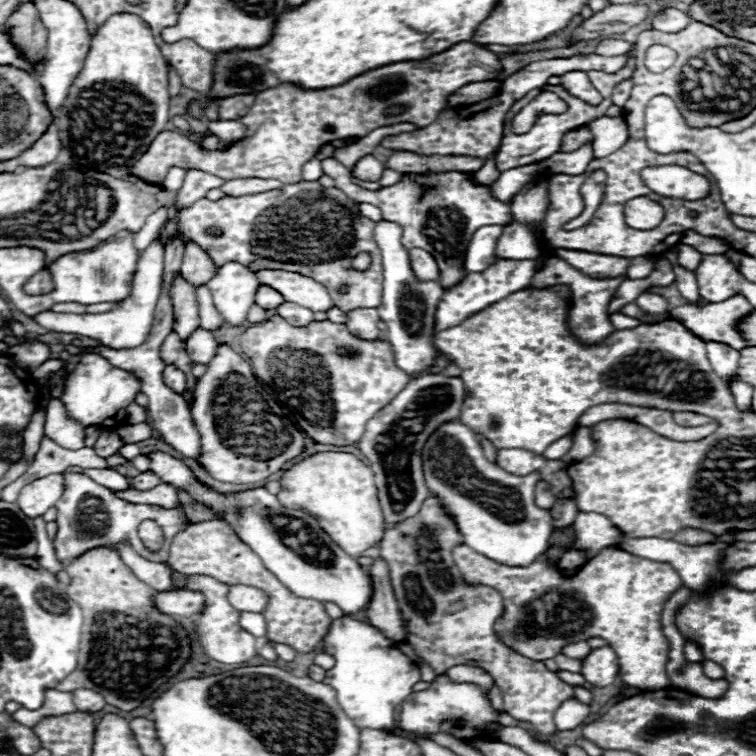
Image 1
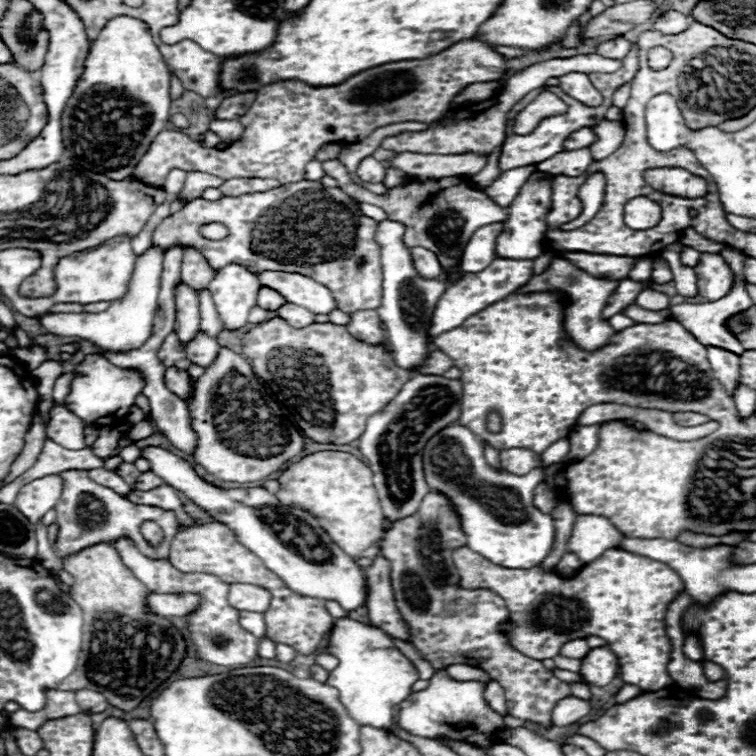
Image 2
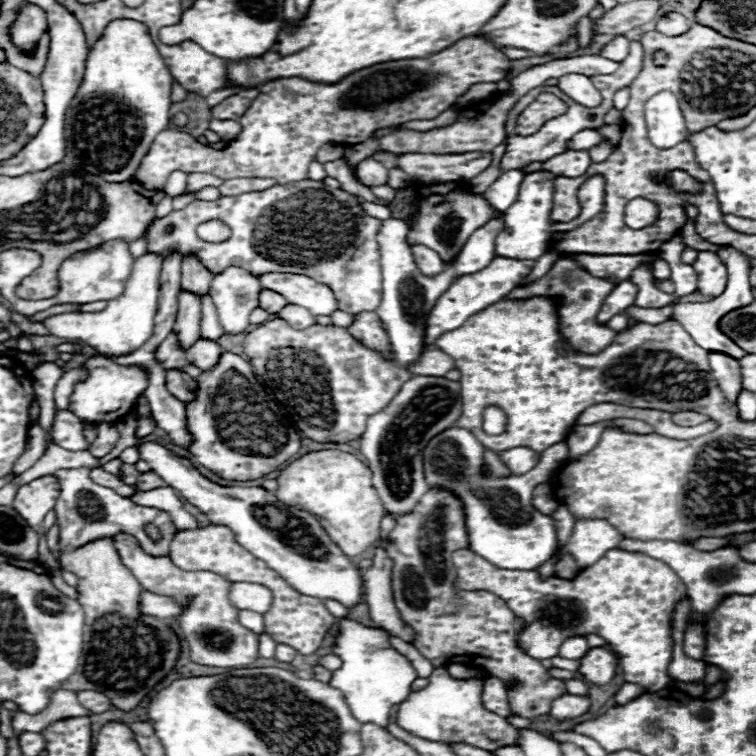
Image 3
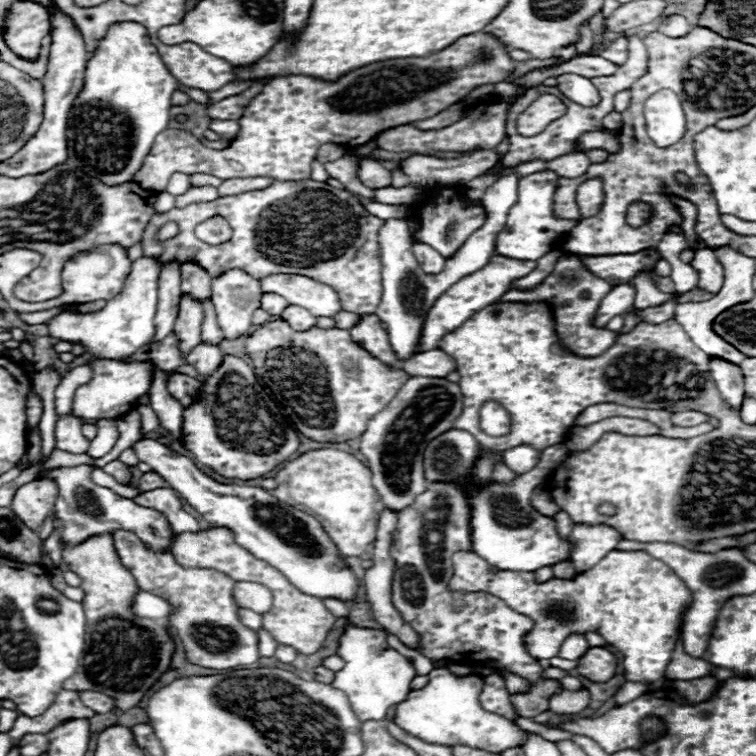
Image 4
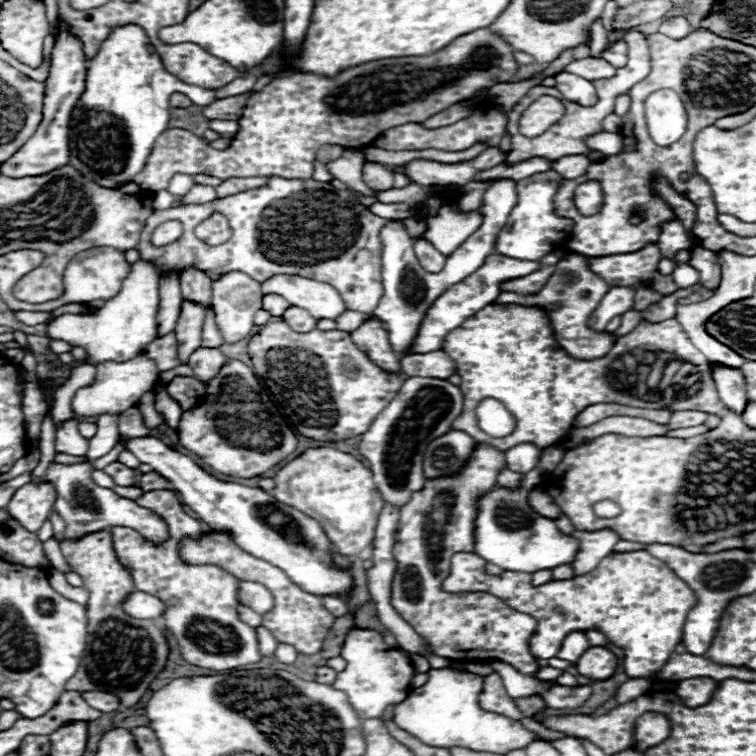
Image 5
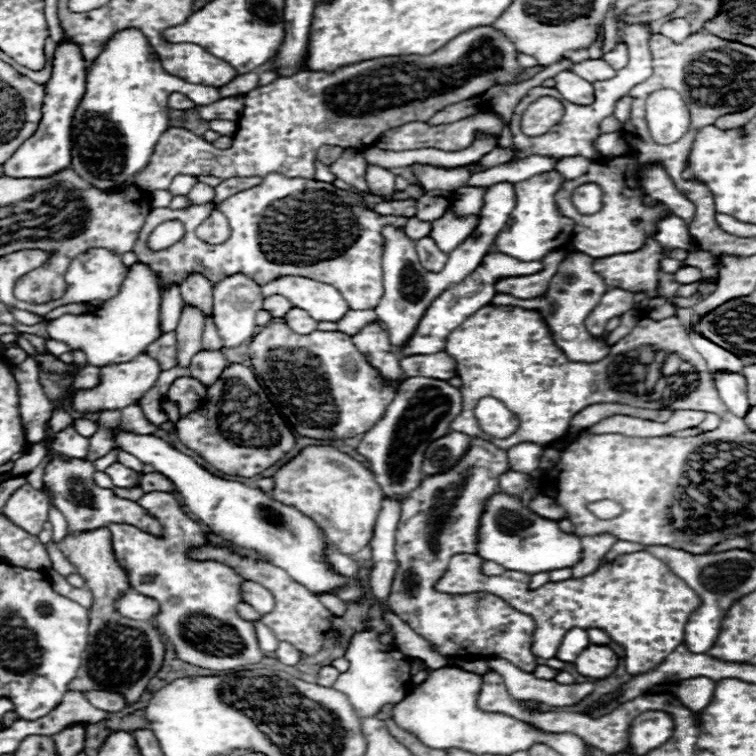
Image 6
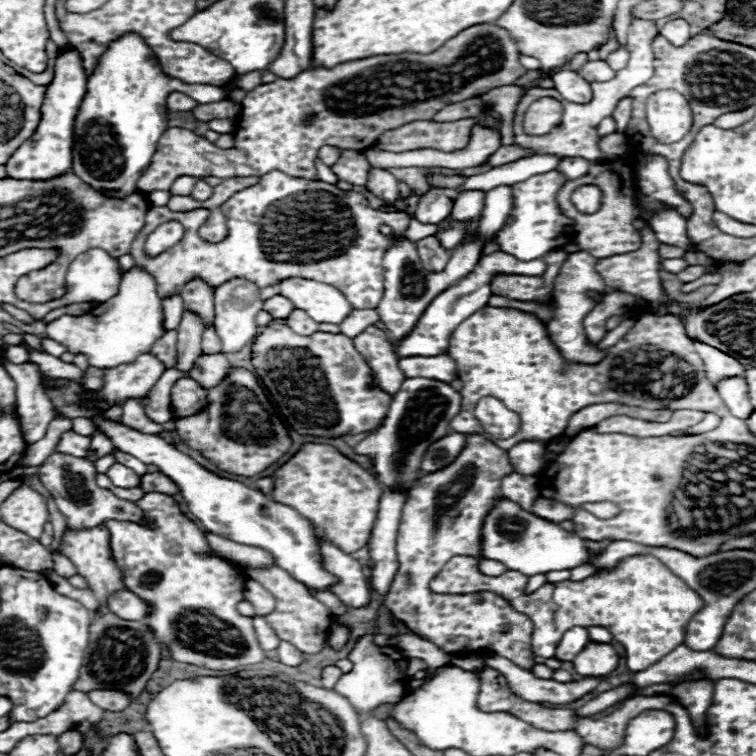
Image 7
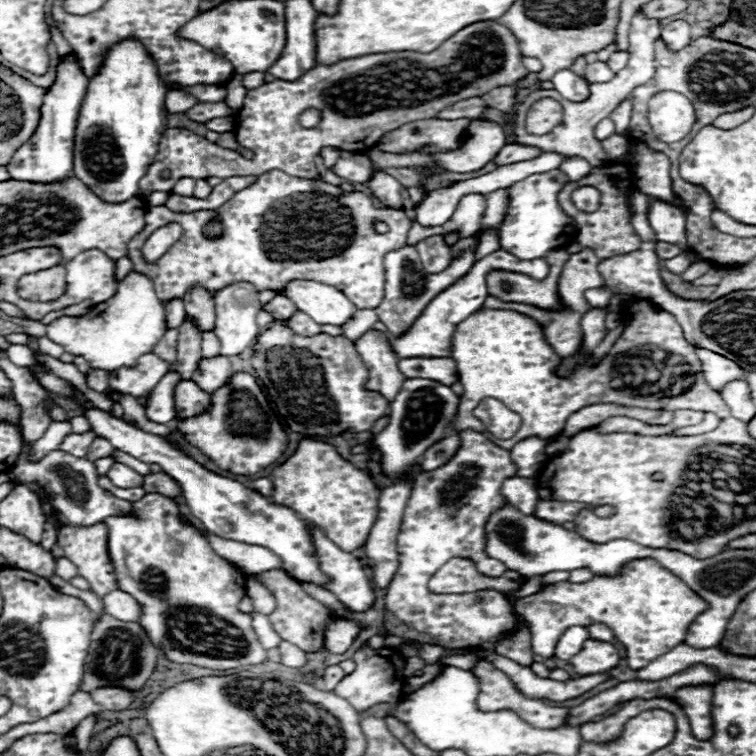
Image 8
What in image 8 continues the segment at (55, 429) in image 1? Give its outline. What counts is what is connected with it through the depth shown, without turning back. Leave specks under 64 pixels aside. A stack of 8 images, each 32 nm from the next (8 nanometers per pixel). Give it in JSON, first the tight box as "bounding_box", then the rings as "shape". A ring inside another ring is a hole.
{"bounding_box":[60,432,96,456],"shape":[[[86,432],[86,434],[68,434],[68,438],[64,438],[60,450],[72,454],[72,456],[86,456],[88,446],[94,442],[96,432]]]}

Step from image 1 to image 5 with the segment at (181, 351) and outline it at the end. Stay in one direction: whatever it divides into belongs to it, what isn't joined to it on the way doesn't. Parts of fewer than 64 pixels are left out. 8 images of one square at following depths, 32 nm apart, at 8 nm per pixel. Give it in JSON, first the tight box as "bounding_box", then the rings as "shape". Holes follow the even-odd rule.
{"bounding_box":[146,332,180,370],"shape":[[[170,332],[168,336],[156,338],[152,344],[148,344],[146,348],[146,356],[152,358],[160,370],[170,370],[174,366],[180,364],[178,360],[178,342],[174,332]]]}

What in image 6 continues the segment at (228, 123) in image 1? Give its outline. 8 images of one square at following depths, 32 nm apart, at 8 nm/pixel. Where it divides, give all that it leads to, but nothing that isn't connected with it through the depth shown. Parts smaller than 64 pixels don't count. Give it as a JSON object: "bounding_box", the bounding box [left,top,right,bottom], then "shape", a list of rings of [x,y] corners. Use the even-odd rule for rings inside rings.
{"bounding_box":[208,120,238,136],"shape":[[[210,120],[208,124],[210,124],[210,130],[218,132],[220,136],[234,136],[234,132],[238,128],[236,122],[232,122],[232,120]]]}

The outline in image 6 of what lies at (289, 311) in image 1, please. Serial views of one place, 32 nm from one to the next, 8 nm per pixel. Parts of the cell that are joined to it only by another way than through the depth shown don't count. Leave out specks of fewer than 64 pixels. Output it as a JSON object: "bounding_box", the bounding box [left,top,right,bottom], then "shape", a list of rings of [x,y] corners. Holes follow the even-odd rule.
{"bounding_box":[284,308,318,334],"shape":[[[292,308],[292,312],[288,312],[288,316],[284,316],[284,322],[296,332],[296,334],[310,334],[316,330],[318,322],[312,320],[308,316],[308,312],[300,310],[300,308]]]}

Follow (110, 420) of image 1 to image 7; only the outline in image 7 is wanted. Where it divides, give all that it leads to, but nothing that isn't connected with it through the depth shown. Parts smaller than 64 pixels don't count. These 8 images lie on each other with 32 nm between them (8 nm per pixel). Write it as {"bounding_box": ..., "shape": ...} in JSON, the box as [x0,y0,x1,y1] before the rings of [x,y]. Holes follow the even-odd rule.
{"bounding_box":[98,354,166,404],"shape":[[[144,354],[136,364],[122,364],[120,368],[104,370],[106,386],[98,392],[106,402],[122,404],[126,398],[144,398],[160,380],[166,366],[152,354]]]}

